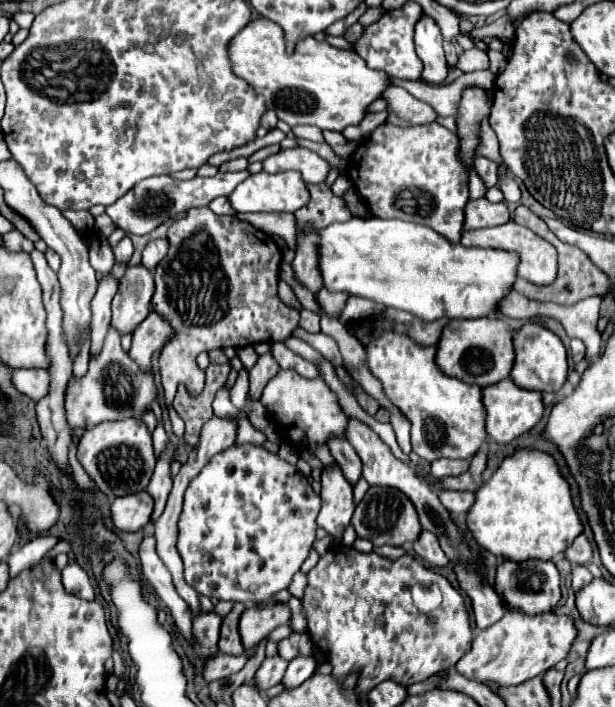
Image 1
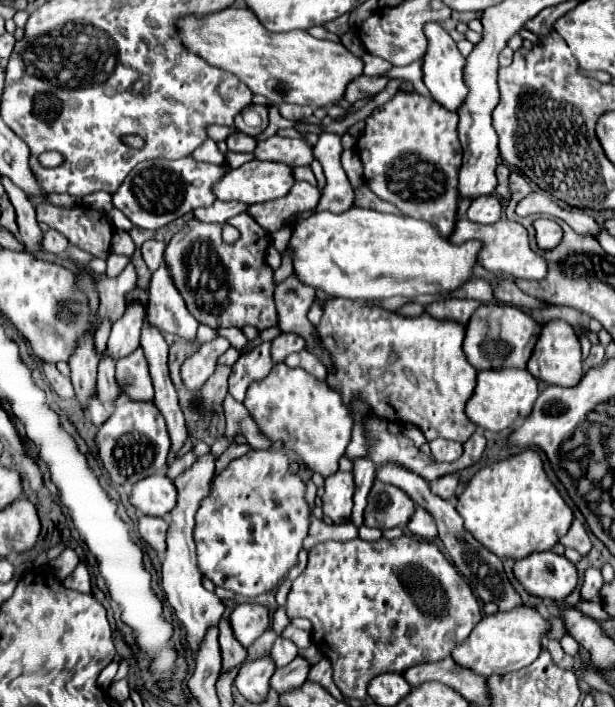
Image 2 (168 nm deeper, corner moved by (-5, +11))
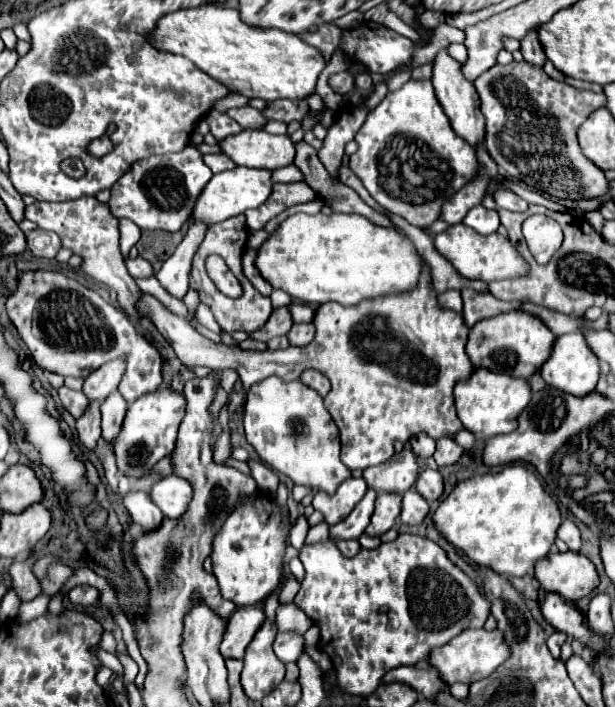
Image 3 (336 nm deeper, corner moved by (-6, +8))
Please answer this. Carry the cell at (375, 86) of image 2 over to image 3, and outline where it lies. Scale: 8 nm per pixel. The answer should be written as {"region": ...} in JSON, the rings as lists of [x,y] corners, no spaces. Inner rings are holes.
{"region":[[[348,71],[336,73],[336,75],[332,75],[332,77],[328,79],[328,85],[330,85],[338,95],[346,95],[346,93],[350,93],[350,91],[354,89],[354,77],[352,77]]]}

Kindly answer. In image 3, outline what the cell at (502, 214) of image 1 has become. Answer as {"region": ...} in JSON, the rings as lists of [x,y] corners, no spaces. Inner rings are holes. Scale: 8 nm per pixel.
{"region":[[[476,205],[474,209],[470,209],[462,223],[468,225],[468,227],[472,227],[474,231],[478,231],[478,233],[482,233],[482,235],[496,233],[498,227],[500,227],[498,211],[494,211],[494,209],[490,211],[490,209],[482,207],[482,205]]]}

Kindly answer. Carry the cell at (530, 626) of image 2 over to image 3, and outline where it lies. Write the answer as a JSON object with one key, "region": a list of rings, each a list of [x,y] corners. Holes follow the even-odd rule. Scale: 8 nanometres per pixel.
{"region":[[[468,629],[462,631],[458,637],[448,641],[446,645],[430,651],[430,667],[434,667],[440,673],[440,679],[444,679],[446,687],[452,687],[454,683],[474,683],[480,679],[486,679],[488,675],[494,673],[506,659],[510,657],[510,649],[504,643],[504,635],[496,631],[486,631],[486,629]]]}

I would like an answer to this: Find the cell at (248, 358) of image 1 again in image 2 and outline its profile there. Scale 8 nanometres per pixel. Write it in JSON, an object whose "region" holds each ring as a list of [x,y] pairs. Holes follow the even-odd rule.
{"region":[[[239,328],[221,330],[219,334],[221,334],[221,336],[225,336],[225,338],[229,338],[229,342],[231,342],[231,344],[233,344],[233,346],[235,346],[239,352],[243,350],[243,346],[245,346],[245,344],[249,344],[249,338],[245,338],[245,336],[243,336],[243,332],[241,332]]]}

